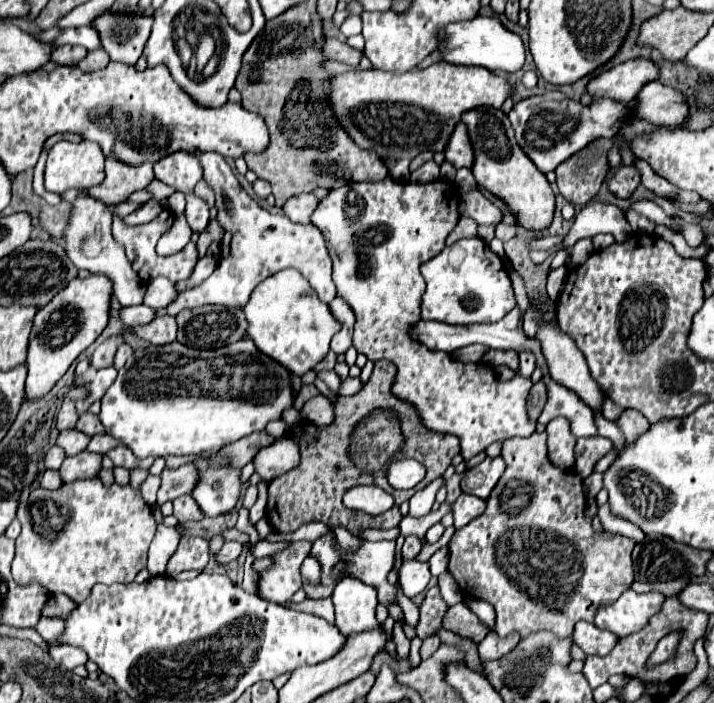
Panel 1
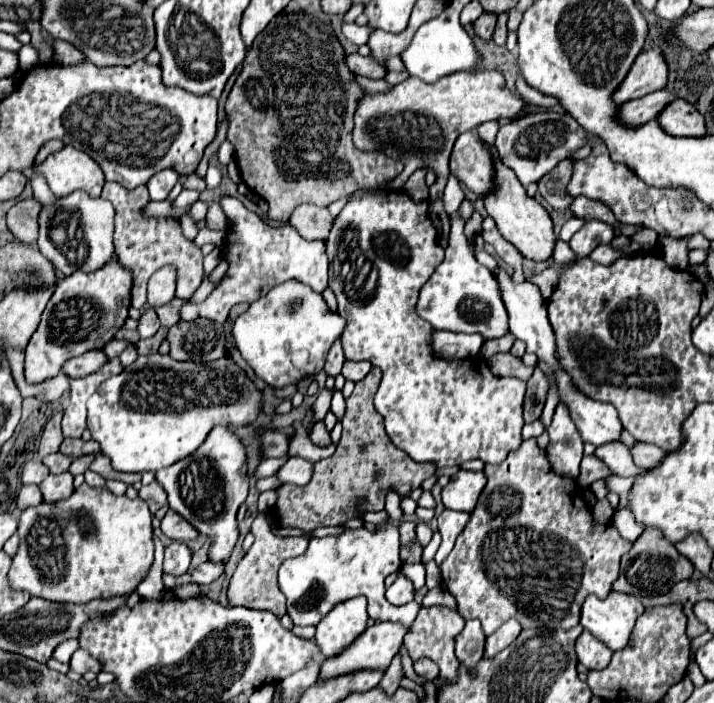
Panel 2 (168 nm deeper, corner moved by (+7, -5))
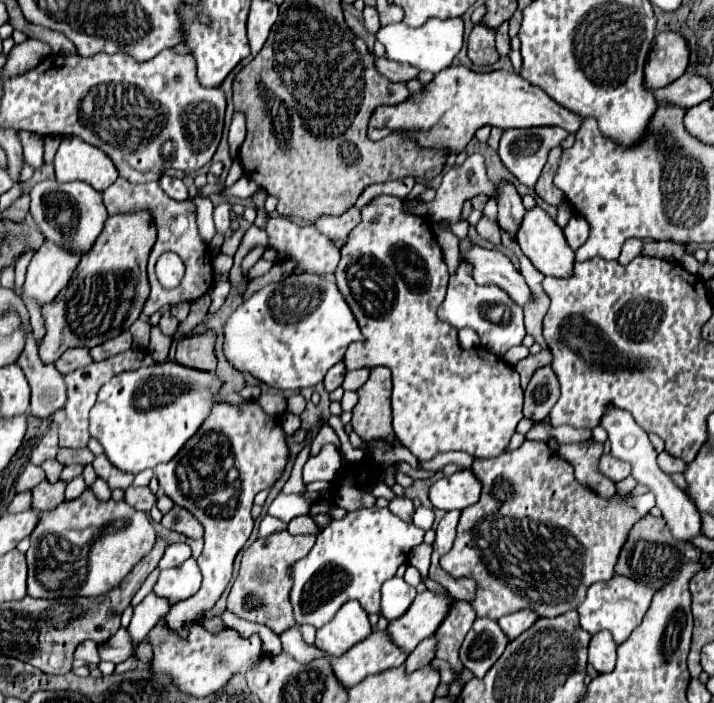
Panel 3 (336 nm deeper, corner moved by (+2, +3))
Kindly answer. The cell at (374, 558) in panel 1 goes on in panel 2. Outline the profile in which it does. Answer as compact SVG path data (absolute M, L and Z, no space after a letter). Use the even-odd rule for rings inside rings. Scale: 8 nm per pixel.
M390 523L376 533L370 533L368 529L350 529L340 537L312 539L306 553L284 561L278 571L278 585L288 599L288 615L296 625L318 625L336 603L364 595L368 599L368 615L374 621L410 625L416 619L420 605L410 603L396 607L384 597L386 575L398 571L402 565L398 549L398 529Z

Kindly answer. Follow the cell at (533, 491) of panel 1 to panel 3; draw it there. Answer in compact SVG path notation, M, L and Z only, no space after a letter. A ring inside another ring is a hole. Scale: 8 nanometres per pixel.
M525 441L519 449L493 459L475 459L469 469L483 487L481 499L461 511L453 549L441 557L441 567L455 579L471 577L479 583L473 603L477 617L497 621L525 607L537 611L539 617L557 617L577 609L593 583L613 577L627 533L641 519L633 507L623 503L633 493L619 493L609 499L599 497L575 479L573 467L567 461L561 461L547 443L539 441Z

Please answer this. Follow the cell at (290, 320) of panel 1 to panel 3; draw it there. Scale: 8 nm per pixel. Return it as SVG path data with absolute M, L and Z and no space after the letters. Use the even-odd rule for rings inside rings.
M289 275L279 283L263 287L231 313L231 317L223 327L223 335L225 335L223 353L233 369L249 373L269 387L291 389L291 391L303 387L315 387L317 383L321 383L325 373L343 359L347 347L363 339L359 325L337 285L325 281L319 275Z

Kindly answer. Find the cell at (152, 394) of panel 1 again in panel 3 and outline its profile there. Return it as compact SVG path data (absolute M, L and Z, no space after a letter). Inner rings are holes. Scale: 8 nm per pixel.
M157 363L151 367L141 367L137 371L127 371L115 375L109 383L105 383L99 391L97 403L91 409L89 435L97 439L107 459L125 473L139 473L143 469L153 469L159 463L171 461L179 449L191 439L205 417L211 413L213 395L219 391L219 377L215 373L203 373L197 369L183 367L179 363Z

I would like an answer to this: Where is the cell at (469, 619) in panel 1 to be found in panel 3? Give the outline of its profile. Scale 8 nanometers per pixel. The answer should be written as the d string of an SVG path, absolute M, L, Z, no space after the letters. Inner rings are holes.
M477 617L461 645L459 659L463 667L471 669L473 675L481 679L493 667L493 663L503 655L507 645L509 639L503 637L503 631L497 621Z

